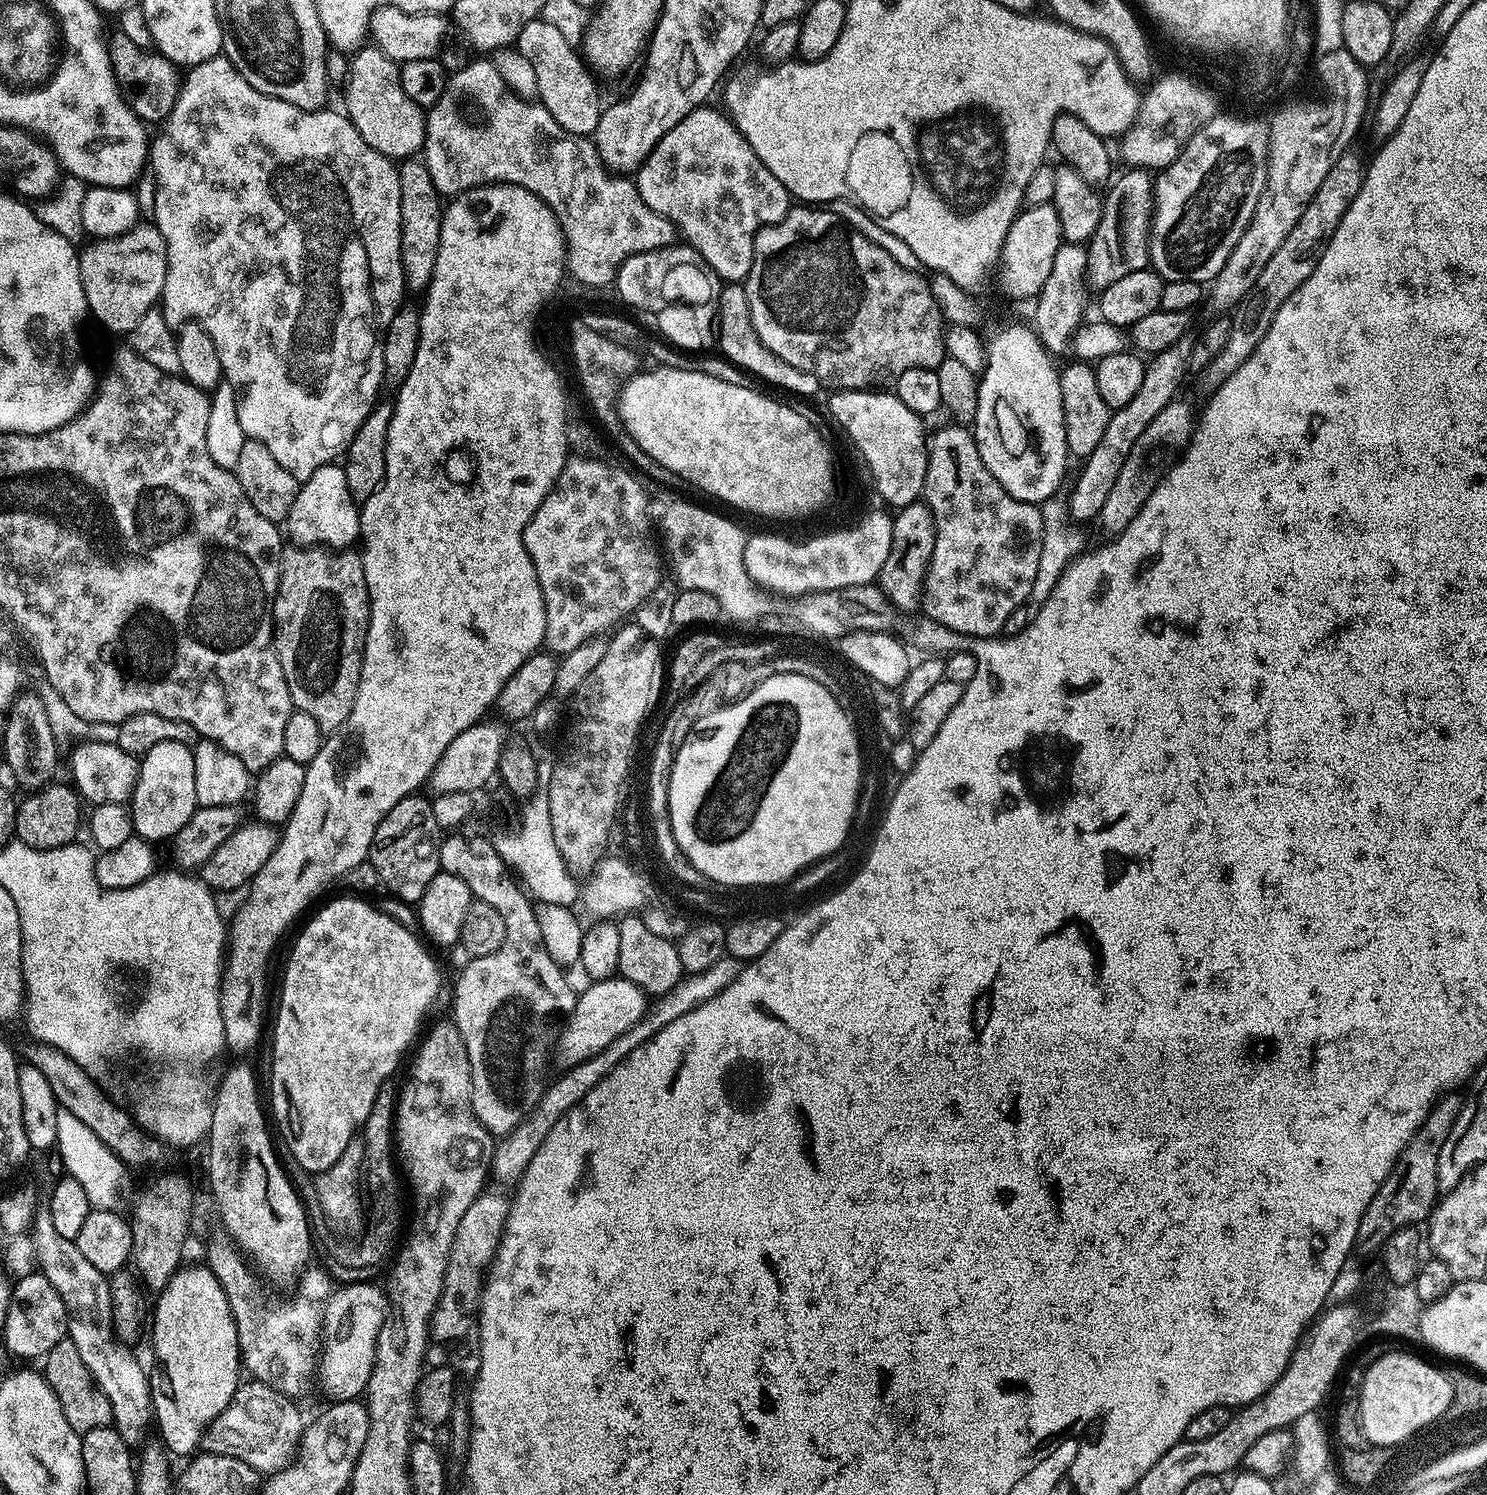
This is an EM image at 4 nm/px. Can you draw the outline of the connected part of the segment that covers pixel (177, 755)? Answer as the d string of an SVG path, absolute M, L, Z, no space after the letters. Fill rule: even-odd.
M184 740L158 742L158 746L145 752L139 761L130 811L133 833L141 840L171 841L196 812L198 805L194 794L194 758L192 748L186 745Z

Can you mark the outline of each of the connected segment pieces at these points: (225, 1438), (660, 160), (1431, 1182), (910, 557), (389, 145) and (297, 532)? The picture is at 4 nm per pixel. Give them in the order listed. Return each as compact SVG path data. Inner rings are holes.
M253 1379L251 1383L241 1383L226 1410L208 1423L204 1437L200 1439L200 1448L238 1458L255 1468L257 1473L271 1474L291 1463L304 1434L306 1420L300 1417L293 1397L282 1395L261 1380Z
M708 107L695 108L660 139L635 173L634 183L642 202L675 225L677 233L688 239L685 240L687 247L698 250L721 281L743 282L750 274L756 233L783 218L789 210L790 197L786 186L766 170L735 123Z
M1445 1094L1433 1104L1430 1114L1422 1122L1422 1126L1406 1142L1402 1154L1394 1162L1390 1174L1382 1182L1378 1194L1374 1194L1372 1205L1364 1211L1356 1231L1355 1251L1362 1254L1376 1253L1383 1247L1391 1232L1409 1225L1416 1226L1431 1213L1433 1204L1438 1199L1438 1154L1442 1150L1442 1142L1450 1134L1460 1113L1461 1097L1456 1094Z
M923 502L907 504L895 513L892 521L890 554L886 554L886 562L882 562L878 586L888 595L888 601L897 610L916 610L921 607L924 579L928 573L930 558L934 554L935 537L936 515L929 510L927 504Z
M361 47L351 57L346 88L346 115L371 148L389 158L412 158L423 149L426 112L400 85L397 61L390 59L378 47Z
M339 463L318 466L308 480L303 481L294 498L294 506L290 506L290 514L286 521L286 532L292 535L291 543L296 546L323 546L329 550L348 550L352 543L360 540L360 508L358 501L350 494L346 486L346 474Z

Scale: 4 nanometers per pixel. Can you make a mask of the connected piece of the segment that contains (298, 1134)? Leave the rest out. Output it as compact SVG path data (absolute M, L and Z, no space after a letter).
M344 894L344 897L342 897L341 900L330 901L329 904L326 905L325 908L322 909L321 912L318 913L317 916L314 917L304 929L301 930L300 937L293 942L292 953L290 953L288 956L288 965L286 965L284 968L284 981L282 981L280 984L280 1005L278 1005L276 1008L276 1025L274 1025L272 1028L272 1108L270 1104L270 1112L271 1115L272 1112L274 1115L276 1115L276 1124L278 1127L280 1127L281 1134L284 1135L285 1146L292 1148L293 1158L296 1159L306 1171L310 1172L310 1174L317 1174L319 1172L326 1171L328 1168L334 1166L334 1164L349 1151L348 1143L350 1143L351 1140L353 1142L357 1139L358 1133L363 1128L364 1123L367 1120L367 1116L370 1114L371 1107L374 1106L375 1096L378 1094L379 1088L384 1082L391 1081L393 1077L395 1077L394 1074L396 1072L396 1067L399 1066L400 1059L402 1059L404 1056L404 1051L406 1051L408 1047L410 1047L409 1049L413 1047L414 1041L417 1039L418 1033L421 1031L420 1023L423 1022L424 1015L427 1014L428 1007L430 1007L432 1004L432 999L434 999L440 992L440 972L438 969L436 969L436 964L434 961L432 961L431 954L424 949L425 941L421 939L419 935L416 937L410 929L403 928L403 926L400 925L394 917L387 916L387 914L384 912L379 912L374 905L367 904L367 902L364 900L367 899L357 898L352 894Z

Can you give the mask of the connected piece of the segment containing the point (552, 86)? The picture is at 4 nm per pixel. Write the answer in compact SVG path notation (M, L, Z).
M542 18L526 22L514 43L515 50L528 59L532 76L536 79L536 92L539 103L566 130L569 136L591 137L598 126L602 111L600 92L596 89L597 77L590 71L581 53L559 32L558 26L550 26Z

